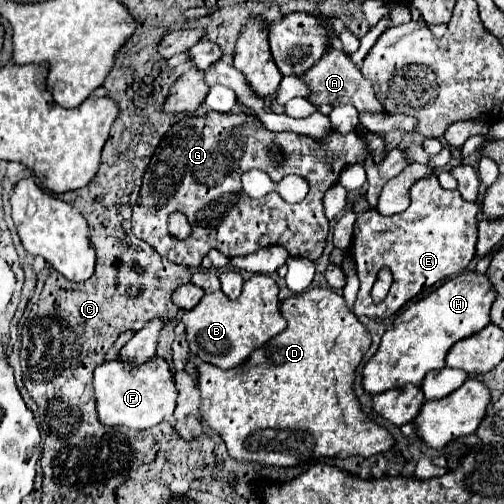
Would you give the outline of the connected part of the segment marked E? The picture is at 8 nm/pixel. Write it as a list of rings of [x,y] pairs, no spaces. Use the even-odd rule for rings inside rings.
[[[434,174],[418,180],[410,188],[410,206],[400,214],[382,216],[368,208],[364,198],[358,200],[354,204],[354,214],[358,220],[354,224],[352,260],[360,278],[360,290],[352,308],[354,314],[388,318],[422,290],[444,278],[464,272],[476,254],[478,212],[480,206],[476,202],[462,200],[458,190],[444,190]],[[380,268],[388,268],[392,272],[392,286],[388,296],[380,304],[374,304],[370,290]]]

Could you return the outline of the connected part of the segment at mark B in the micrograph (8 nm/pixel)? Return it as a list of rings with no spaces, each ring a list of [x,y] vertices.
[[[254,274],[250,280],[246,280],[244,292],[238,296],[238,300],[226,298],[220,290],[206,294],[198,306],[184,312],[182,322],[186,324],[186,340],[192,354],[218,368],[236,368],[244,364],[256,348],[264,346],[270,338],[286,328],[286,320],[278,308],[276,282],[264,274]]]

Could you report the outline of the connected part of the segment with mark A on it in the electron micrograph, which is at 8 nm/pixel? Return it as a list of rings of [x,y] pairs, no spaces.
[[[328,48],[328,52],[322,56],[322,60],[318,64],[314,64],[304,74],[304,80],[312,90],[310,100],[316,106],[322,106],[322,104],[330,104],[330,106],[352,104],[358,112],[384,112],[384,106],[380,104],[380,100],[374,94],[372,82],[362,76],[362,72],[350,62],[350,58],[340,48]]]

